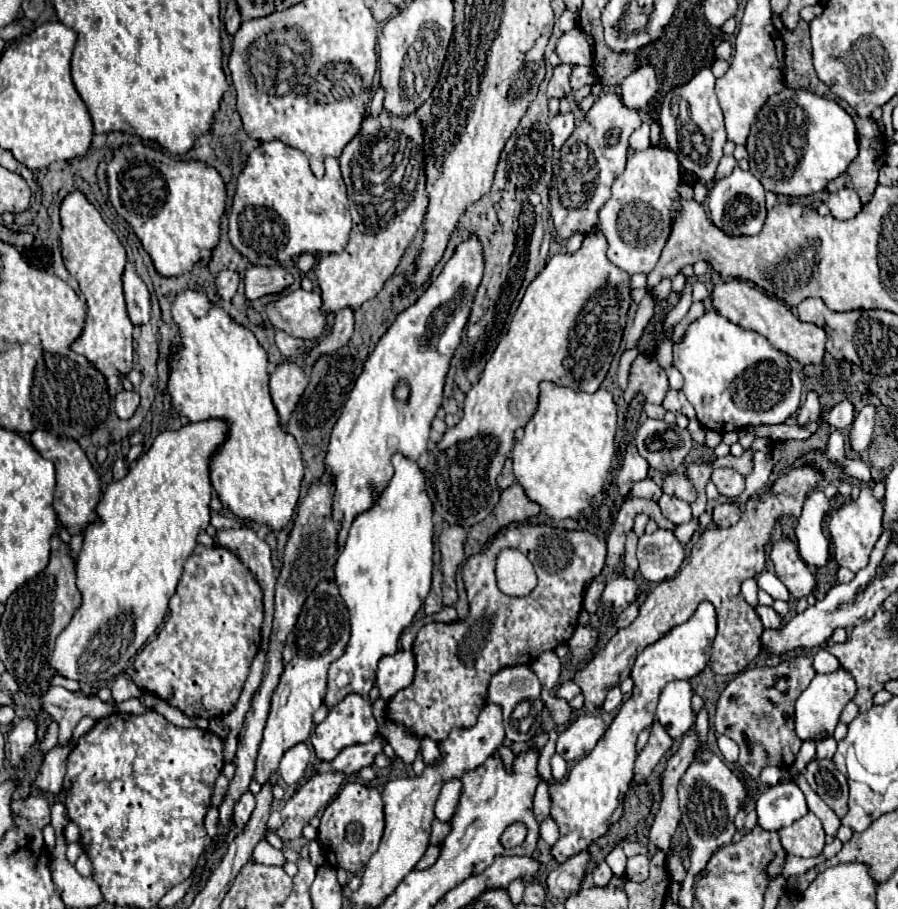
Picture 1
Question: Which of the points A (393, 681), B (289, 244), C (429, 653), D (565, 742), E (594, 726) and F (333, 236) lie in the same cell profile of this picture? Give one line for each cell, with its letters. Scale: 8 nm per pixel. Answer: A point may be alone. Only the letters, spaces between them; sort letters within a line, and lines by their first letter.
A
B F
C
D E

